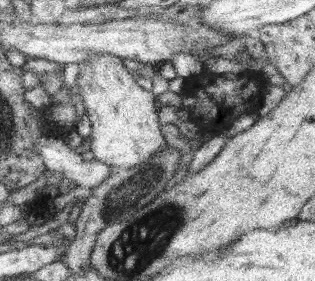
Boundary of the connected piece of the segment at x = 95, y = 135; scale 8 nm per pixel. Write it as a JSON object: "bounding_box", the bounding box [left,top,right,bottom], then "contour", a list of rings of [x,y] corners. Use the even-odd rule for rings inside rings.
{"bounding_box":[74,54,167,167],"contour":[[[94,54],[78,65],[82,74],[74,93],[82,97],[91,121],[90,151],[94,153],[94,159],[109,166],[136,167],[163,151],[167,141],[158,122],[158,101],[151,91],[144,90],[134,80],[134,72],[128,71],[123,60],[112,55]]]}

